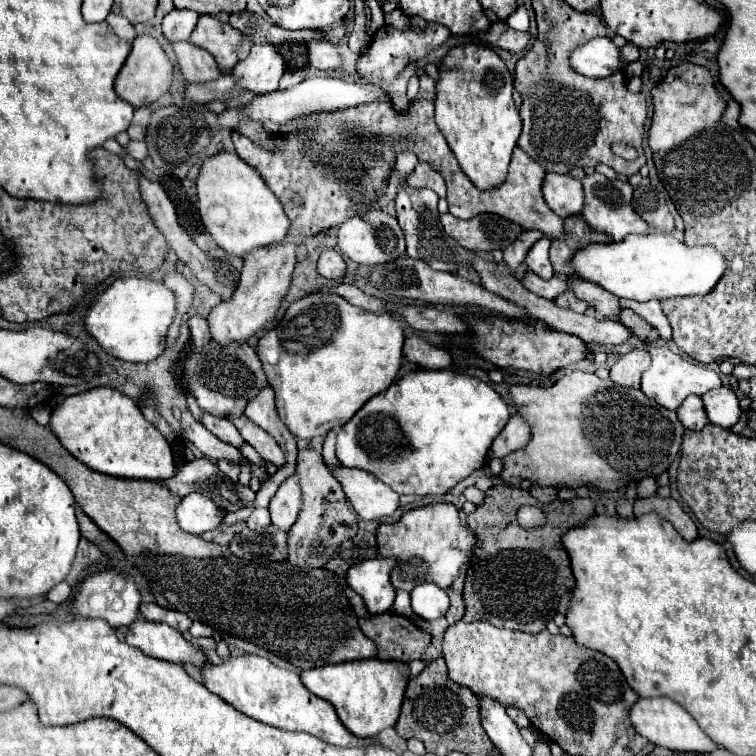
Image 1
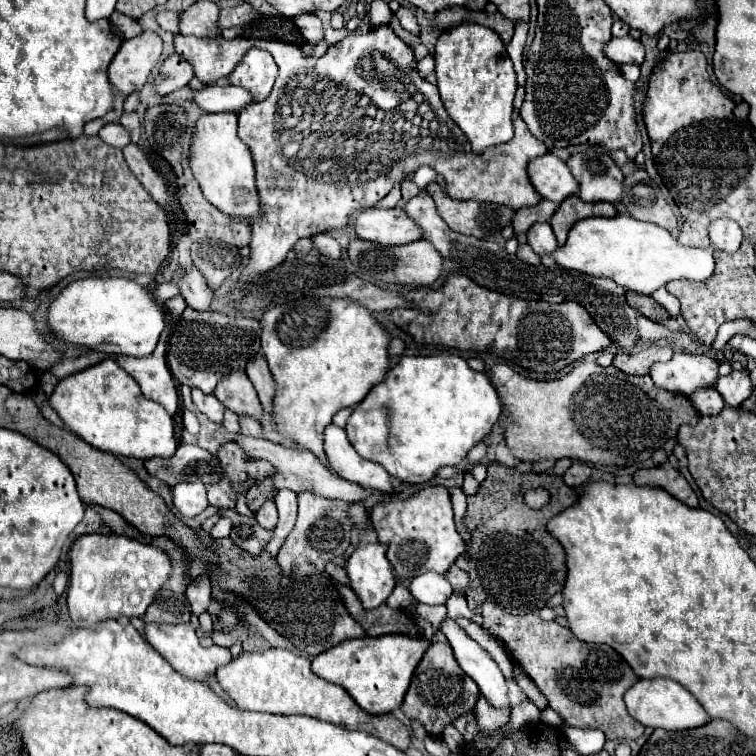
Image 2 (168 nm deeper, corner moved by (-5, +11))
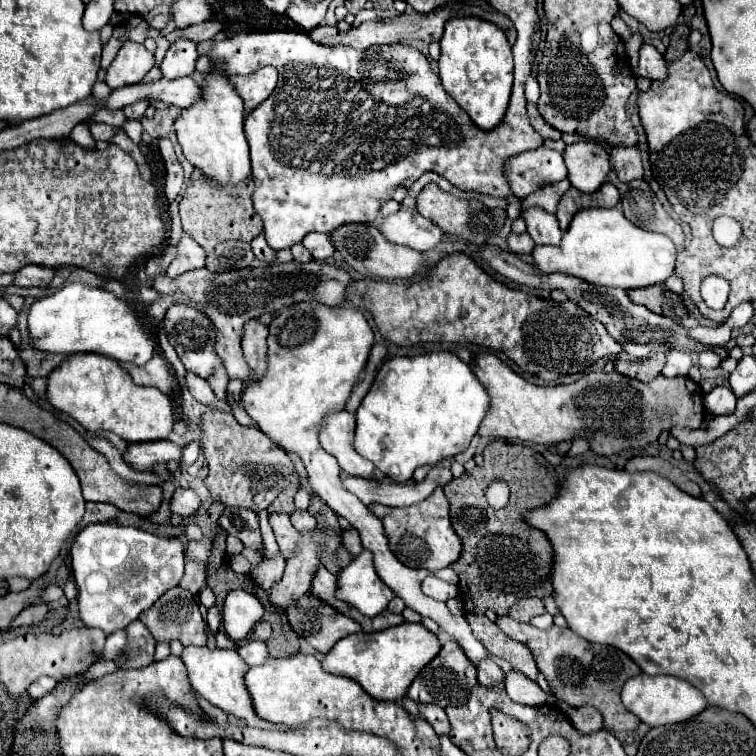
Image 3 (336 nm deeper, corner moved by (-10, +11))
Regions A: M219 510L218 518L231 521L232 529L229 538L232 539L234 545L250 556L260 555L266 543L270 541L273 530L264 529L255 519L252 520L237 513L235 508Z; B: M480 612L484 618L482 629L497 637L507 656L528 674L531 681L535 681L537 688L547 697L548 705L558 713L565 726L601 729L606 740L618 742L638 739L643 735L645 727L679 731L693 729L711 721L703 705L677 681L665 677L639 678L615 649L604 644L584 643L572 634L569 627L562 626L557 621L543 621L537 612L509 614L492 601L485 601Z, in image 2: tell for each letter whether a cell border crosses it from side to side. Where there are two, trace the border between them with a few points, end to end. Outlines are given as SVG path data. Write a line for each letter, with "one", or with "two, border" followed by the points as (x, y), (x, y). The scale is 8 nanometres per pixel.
A: one
B: two, border (639, 678), (622, 695), (622, 698), (627, 712), (645, 726)

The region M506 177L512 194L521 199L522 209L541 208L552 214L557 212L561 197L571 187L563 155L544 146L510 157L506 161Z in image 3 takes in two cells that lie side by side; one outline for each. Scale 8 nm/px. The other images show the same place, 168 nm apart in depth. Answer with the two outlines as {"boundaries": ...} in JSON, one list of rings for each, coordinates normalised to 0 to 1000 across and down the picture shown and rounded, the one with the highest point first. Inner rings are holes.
{"boundaries":[[[[716,193],[675,208],[669,213],[669,234],[677,257],[690,265],[721,245],[751,237],[751,225],[742,202]]],[[[746,237],[733,245],[721,245],[713,253],[702,255],[698,261],[689,265],[690,276],[716,275],[724,282],[735,282],[742,261],[753,253],[755,241]]]]}

